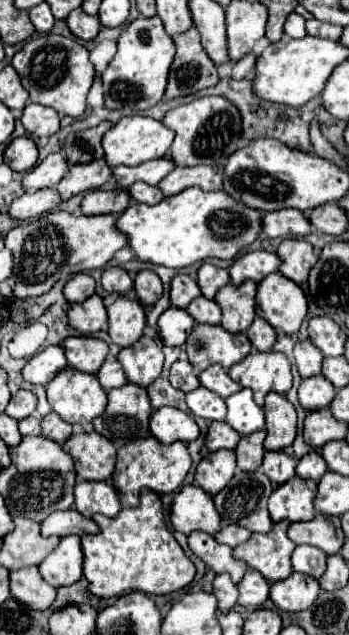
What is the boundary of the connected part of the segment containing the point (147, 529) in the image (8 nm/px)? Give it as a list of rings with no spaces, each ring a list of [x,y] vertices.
[[[142,489],[138,507],[122,509],[120,515],[112,519],[104,515],[94,515],[92,519],[98,523],[100,533],[82,537],[82,569],[92,595],[104,599],[126,591],[166,595],[186,587],[194,579],[196,567],[166,527],[158,493]]]

